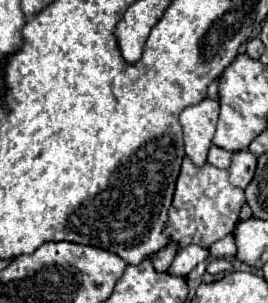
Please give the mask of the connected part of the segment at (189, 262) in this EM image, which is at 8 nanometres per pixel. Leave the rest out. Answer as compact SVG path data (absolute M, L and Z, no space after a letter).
M188 246L186 250L180 250L174 258L174 262L168 268L168 274L172 276L186 276L200 260L208 258L208 250L202 250L200 246Z

